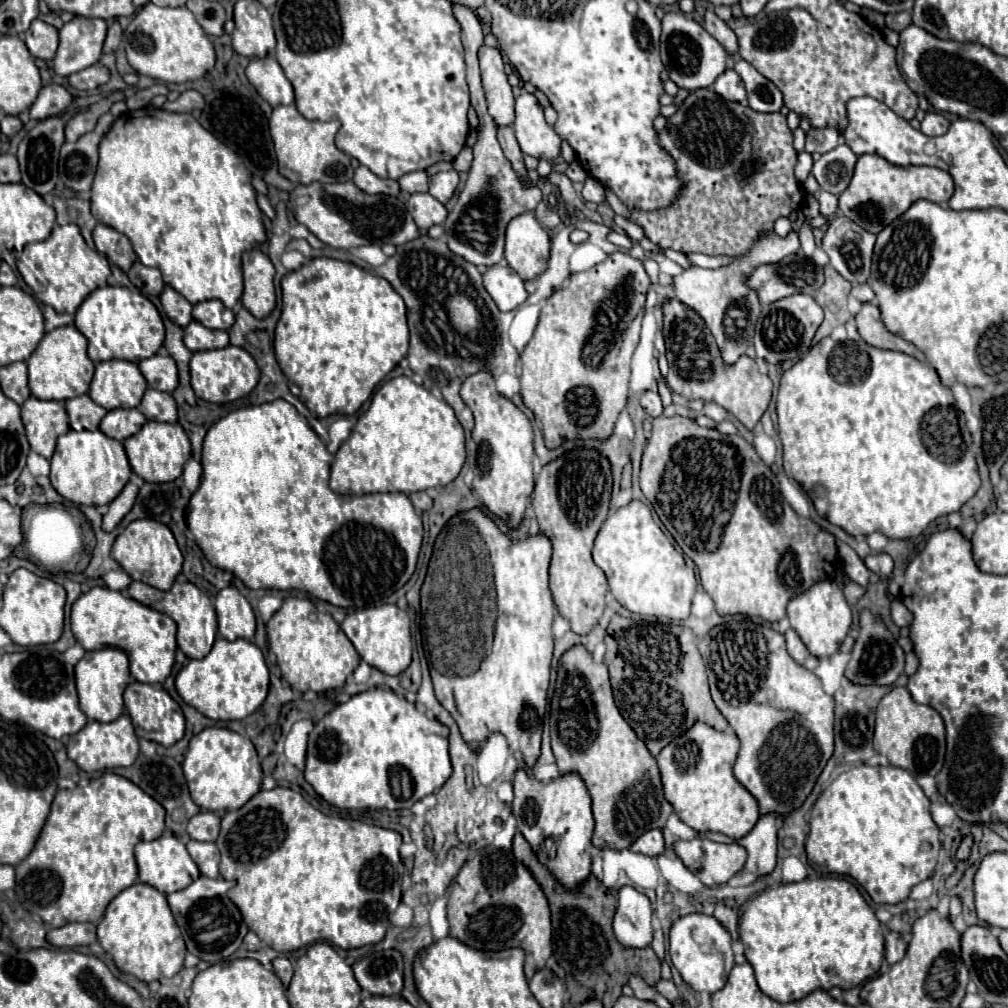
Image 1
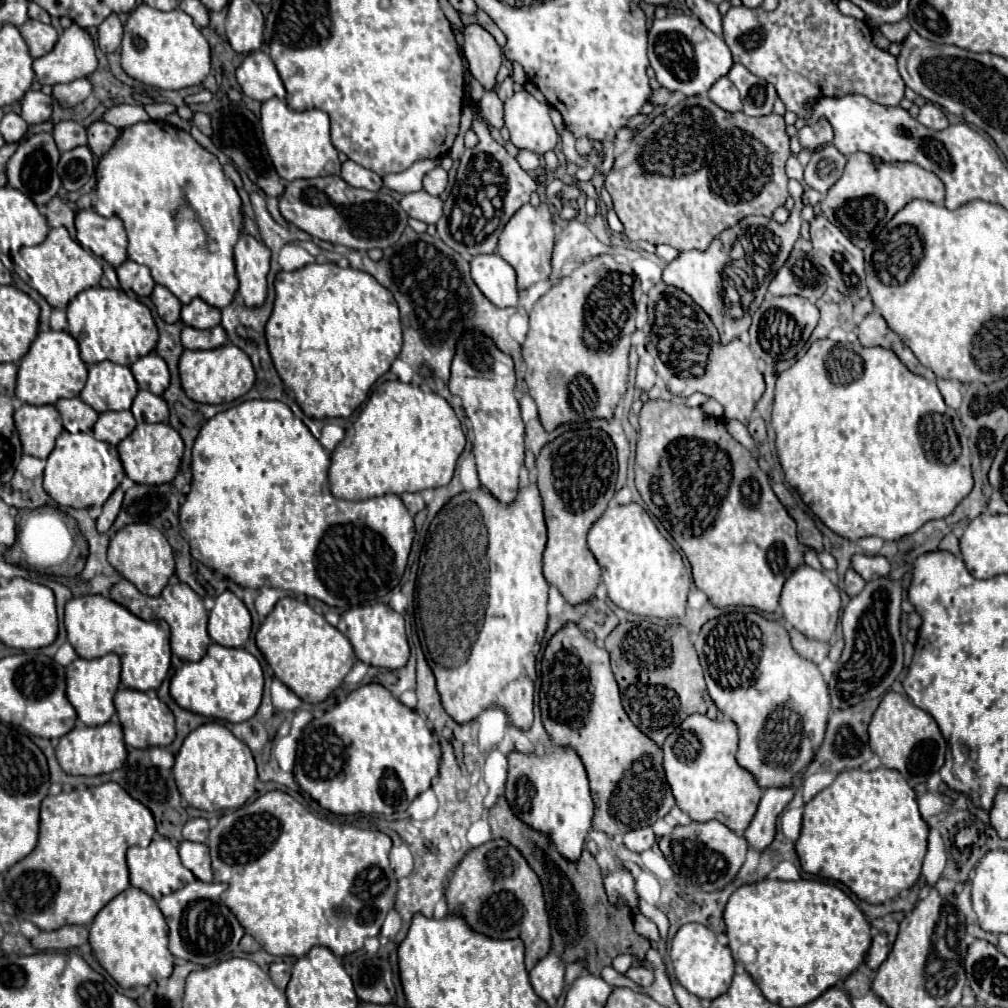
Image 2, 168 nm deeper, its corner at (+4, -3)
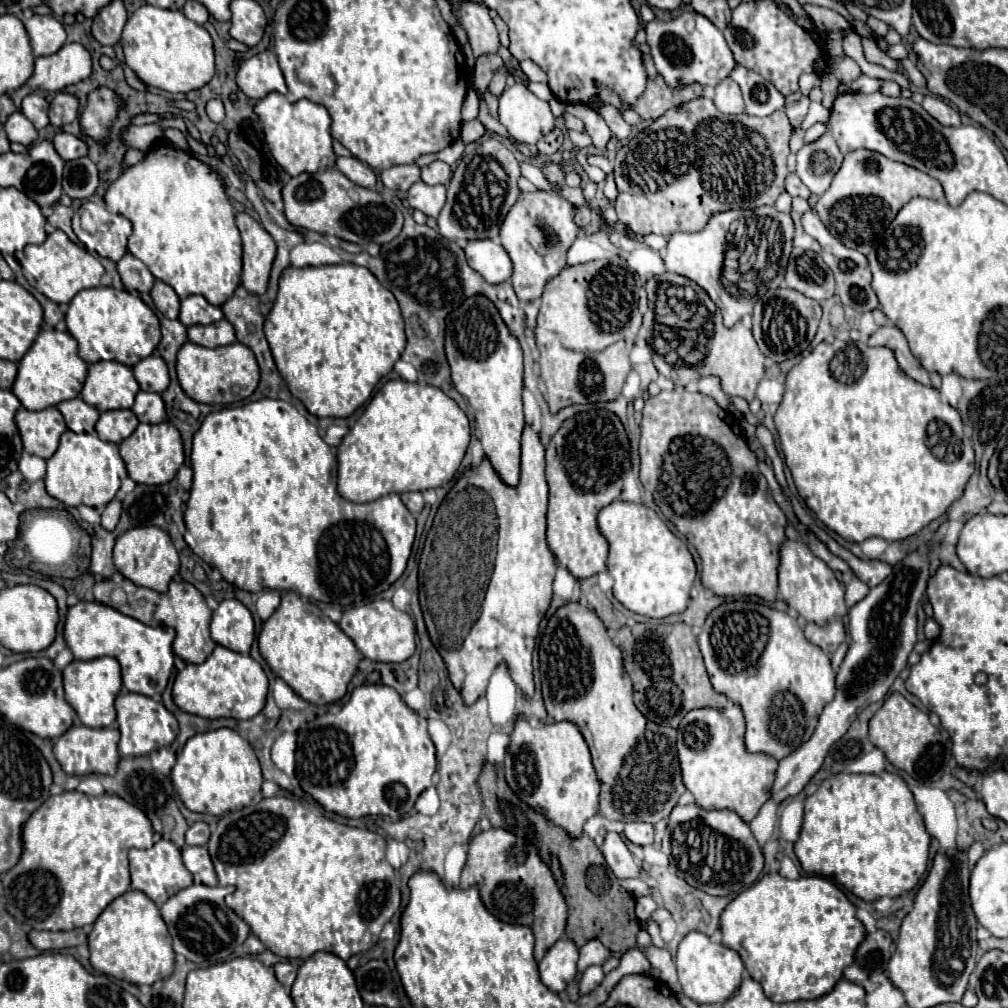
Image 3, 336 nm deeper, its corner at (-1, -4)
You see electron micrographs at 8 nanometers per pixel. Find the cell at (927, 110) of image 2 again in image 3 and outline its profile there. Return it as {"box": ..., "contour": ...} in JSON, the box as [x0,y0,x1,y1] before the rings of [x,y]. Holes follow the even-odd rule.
{"box":[922,94,960,126],"contour":[[[926,94],[924,100],[922,100],[922,108],[932,118],[936,118],[940,124],[944,124],[944,126],[960,126],[960,114],[958,114],[958,110],[954,110],[950,104],[946,104],[936,94]]]}

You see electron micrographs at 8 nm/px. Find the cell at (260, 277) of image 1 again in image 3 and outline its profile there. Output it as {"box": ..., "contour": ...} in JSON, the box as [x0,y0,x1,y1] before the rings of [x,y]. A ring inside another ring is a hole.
{"box":[236,212,276,294],"contour":[[[246,212],[236,214],[236,226],[242,236],[244,248],[244,270],[242,284],[252,294],[264,294],[270,278],[276,244],[268,232]]]}

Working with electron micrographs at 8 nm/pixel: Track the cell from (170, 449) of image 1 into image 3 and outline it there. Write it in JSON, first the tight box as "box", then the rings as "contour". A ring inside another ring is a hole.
{"box":[120,422,184,484],"contour":[[[170,422],[138,424],[138,428],[120,442],[120,456],[126,462],[128,476],[138,484],[166,484],[170,482],[184,462],[184,448],[180,432]]]}

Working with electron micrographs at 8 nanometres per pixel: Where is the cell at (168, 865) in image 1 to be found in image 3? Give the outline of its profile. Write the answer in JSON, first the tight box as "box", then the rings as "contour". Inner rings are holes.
{"box":[128,838,192,906],"contour":[[[160,838],[152,848],[148,850],[138,850],[132,848],[128,852],[130,858],[130,874],[132,874],[132,888],[144,892],[156,906],[164,904],[164,900],[172,898],[176,892],[180,892],[182,888],[188,888],[192,884],[192,874],[186,870],[182,856],[180,856],[180,848],[174,846],[170,840]]]}

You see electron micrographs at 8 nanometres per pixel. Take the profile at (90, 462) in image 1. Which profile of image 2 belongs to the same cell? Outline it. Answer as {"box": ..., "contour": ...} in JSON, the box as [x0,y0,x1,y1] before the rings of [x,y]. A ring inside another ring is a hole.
{"box":[43,431,125,509],"contour":[[[63,431],[57,437],[57,445],[47,457],[43,487],[53,501],[65,507],[87,509],[101,507],[109,495],[121,485],[125,477],[125,469],[121,465],[117,447],[111,443],[95,439],[91,433],[69,433]]]}

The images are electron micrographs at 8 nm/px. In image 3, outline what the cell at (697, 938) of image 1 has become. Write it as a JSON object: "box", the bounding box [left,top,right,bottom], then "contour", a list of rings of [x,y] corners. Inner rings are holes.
{"box":[676,932,744,1004],"contour":[[[690,932],[684,936],[676,954],[676,968],[682,992],[696,1004],[724,1004],[738,990],[744,974],[744,964],[738,952],[710,942],[702,932]]]}

